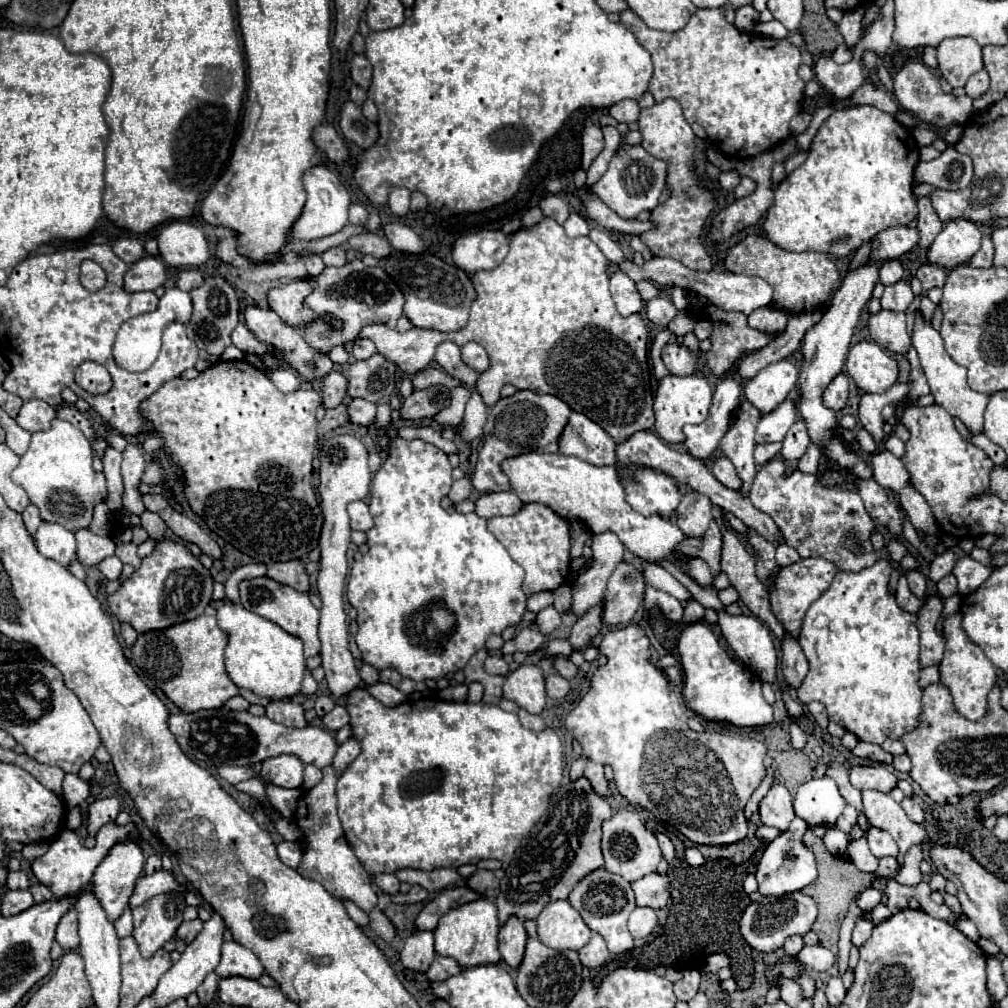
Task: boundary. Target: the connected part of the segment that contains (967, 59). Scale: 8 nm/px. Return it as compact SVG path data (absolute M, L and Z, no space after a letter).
M947 38L937 46L941 76L953 86L965 86L969 76L983 70L981 46L973 38Z

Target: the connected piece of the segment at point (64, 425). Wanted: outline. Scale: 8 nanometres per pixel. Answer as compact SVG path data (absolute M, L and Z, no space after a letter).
M55 418L49 430L31 436L31 446L11 478L15 484L23 486L29 500L39 506L43 520L57 522L67 530L87 528L93 516L93 506L107 498L105 478L103 474L93 472L91 460L91 446L83 432L69 422Z

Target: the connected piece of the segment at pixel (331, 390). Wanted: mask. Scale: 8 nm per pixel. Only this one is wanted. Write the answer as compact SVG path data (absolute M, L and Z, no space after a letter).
M333 370L325 380L323 380L323 406L325 408L335 408L343 402L347 392L347 378Z

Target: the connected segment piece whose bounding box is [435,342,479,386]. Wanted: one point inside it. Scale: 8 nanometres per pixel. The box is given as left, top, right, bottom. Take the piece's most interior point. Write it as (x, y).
(447, 355)

